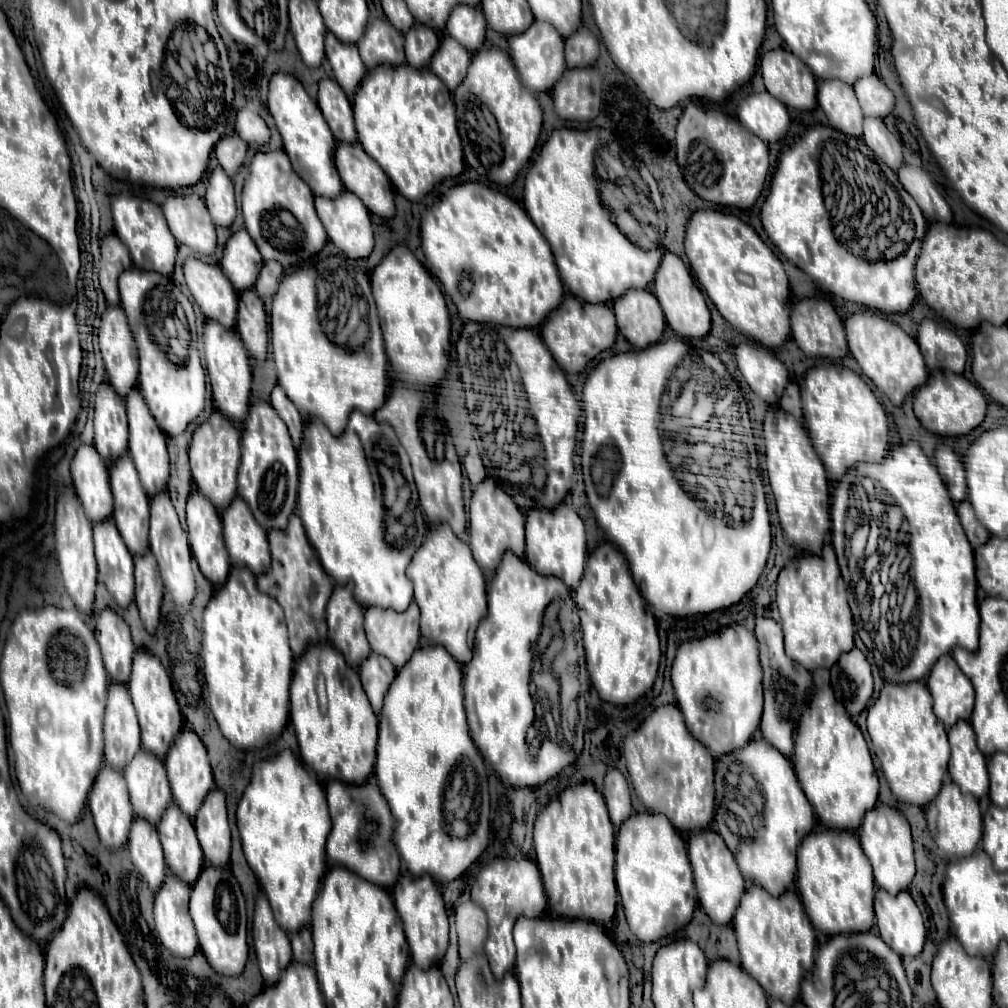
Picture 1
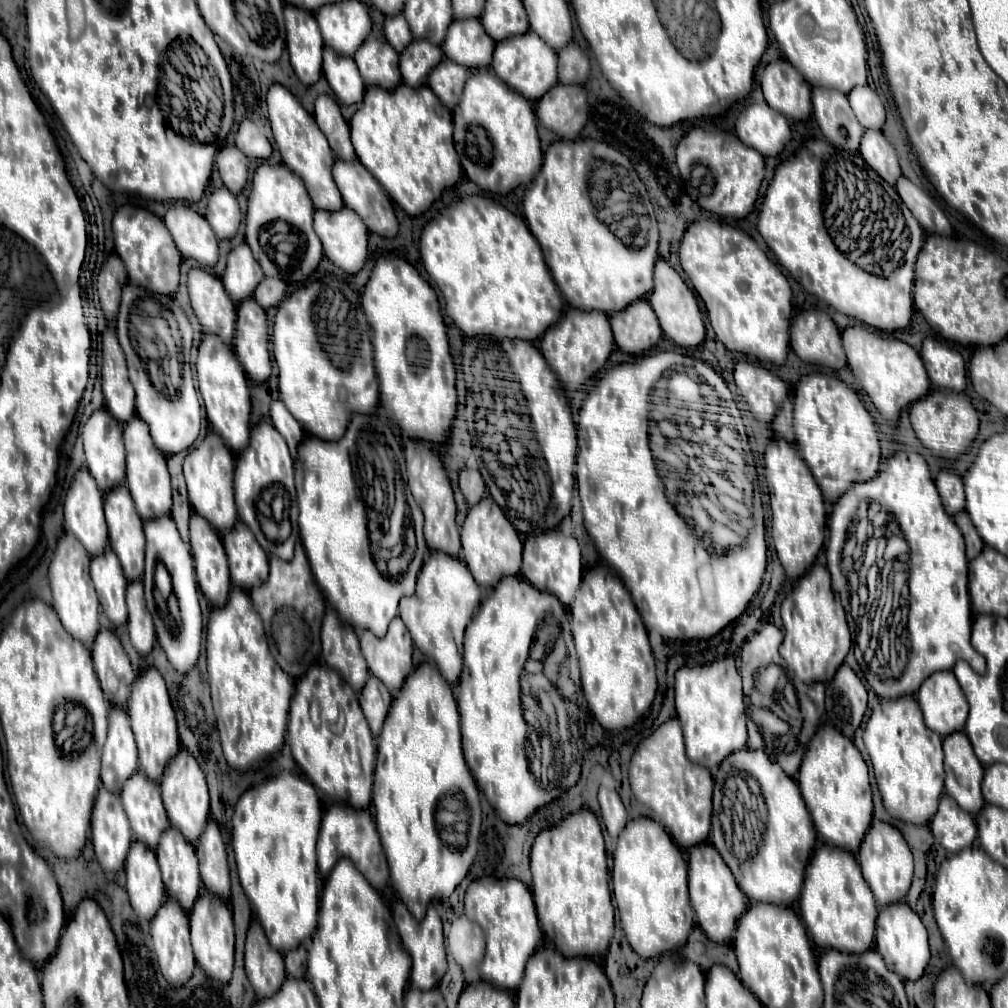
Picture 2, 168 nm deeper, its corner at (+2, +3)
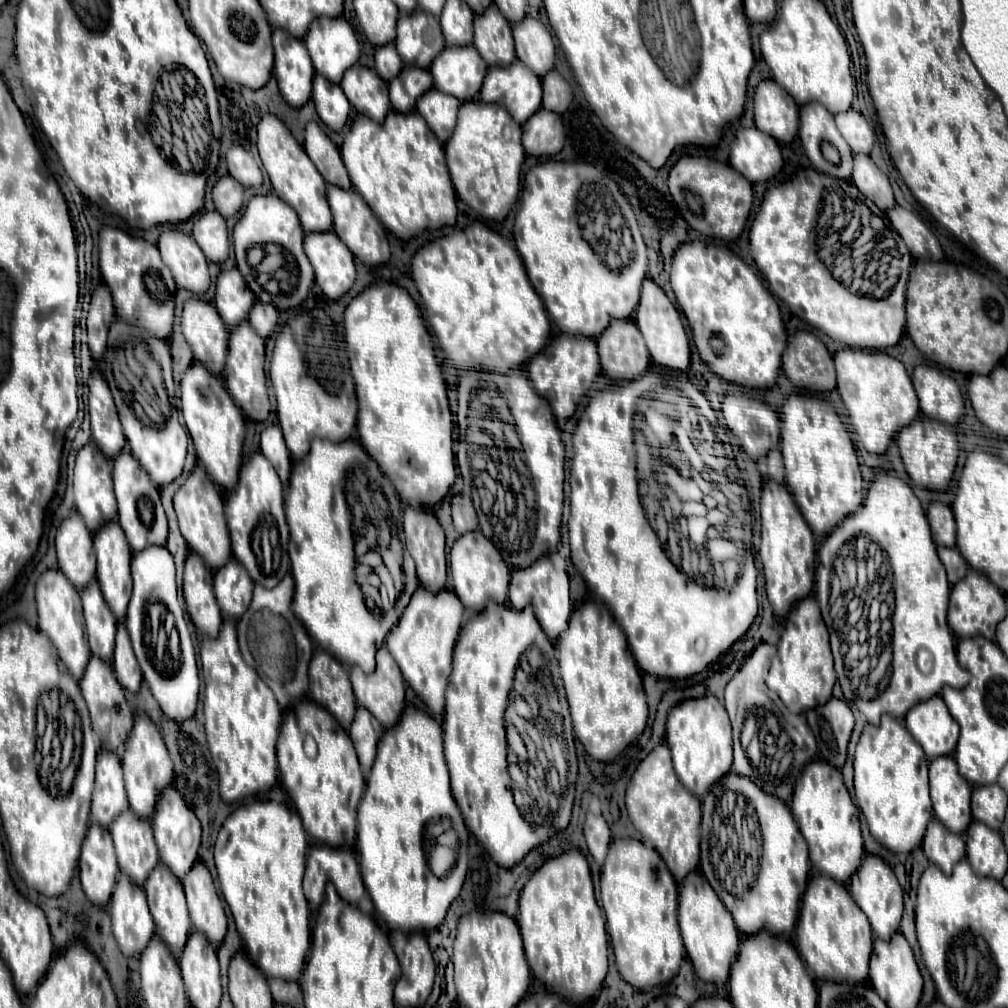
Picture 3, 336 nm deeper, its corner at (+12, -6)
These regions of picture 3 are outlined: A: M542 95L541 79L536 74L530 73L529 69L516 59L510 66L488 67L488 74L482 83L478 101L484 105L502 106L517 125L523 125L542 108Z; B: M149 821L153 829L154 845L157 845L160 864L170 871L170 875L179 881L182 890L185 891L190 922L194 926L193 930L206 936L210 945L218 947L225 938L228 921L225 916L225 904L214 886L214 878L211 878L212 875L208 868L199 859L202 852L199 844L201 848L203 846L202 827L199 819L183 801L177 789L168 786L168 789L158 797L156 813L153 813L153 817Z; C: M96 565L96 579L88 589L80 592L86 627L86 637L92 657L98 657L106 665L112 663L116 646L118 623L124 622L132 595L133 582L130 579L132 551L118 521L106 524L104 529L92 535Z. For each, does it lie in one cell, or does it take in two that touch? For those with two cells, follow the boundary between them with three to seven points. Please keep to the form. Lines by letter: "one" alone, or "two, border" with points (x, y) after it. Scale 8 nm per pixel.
A: one
B: two, border (199, 861), (192, 866), (179, 882)
C: two, border (96, 578), (101, 598), (118, 622)

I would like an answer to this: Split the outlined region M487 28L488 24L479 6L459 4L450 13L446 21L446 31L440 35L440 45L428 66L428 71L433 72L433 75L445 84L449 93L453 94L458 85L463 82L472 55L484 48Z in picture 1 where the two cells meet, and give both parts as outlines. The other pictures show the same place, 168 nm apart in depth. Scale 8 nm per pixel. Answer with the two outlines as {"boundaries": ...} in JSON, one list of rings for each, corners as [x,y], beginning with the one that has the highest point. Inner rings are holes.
{"boundaries":[[[[459,4],[446,21],[446,32],[471,55],[484,48],[488,24],[479,6]]],[[[444,31],[440,35],[440,45],[434,52],[428,71],[433,72],[433,75],[445,84],[449,93],[453,94],[458,85],[463,82],[470,60],[472,60],[471,53]]]]}

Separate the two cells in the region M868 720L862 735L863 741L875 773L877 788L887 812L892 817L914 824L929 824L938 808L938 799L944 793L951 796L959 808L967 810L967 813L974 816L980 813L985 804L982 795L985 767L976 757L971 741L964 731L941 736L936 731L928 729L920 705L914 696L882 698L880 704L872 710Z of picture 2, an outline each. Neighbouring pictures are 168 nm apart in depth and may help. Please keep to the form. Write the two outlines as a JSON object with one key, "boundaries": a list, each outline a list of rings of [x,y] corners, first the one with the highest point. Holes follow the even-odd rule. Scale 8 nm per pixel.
{"boundaries":[[[[914,696],[880,700],[866,722],[863,741],[887,812],[906,822],[929,824],[944,790],[943,738],[925,725]]],[[[955,731],[942,738],[945,793],[960,809],[977,816],[985,804],[982,795],[985,767],[976,757],[964,731]]]]}

